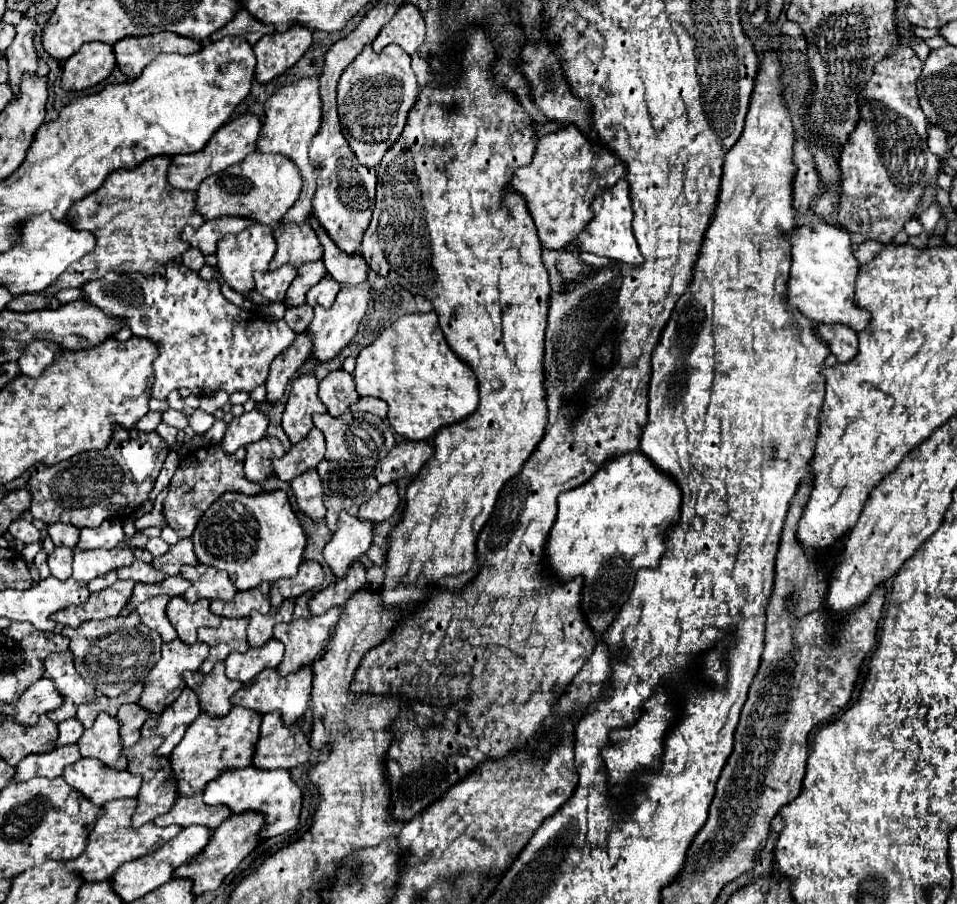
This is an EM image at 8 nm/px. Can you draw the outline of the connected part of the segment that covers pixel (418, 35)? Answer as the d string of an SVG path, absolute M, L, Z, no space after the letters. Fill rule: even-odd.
M403 3L395 17L383 25L383 29L379 31L379 35L373 41L373 49L381 51L383 47L397 43L405 53L413 55L415 49L423 43L425 39L425 21L421 17L421 11L411 5L411 3Z

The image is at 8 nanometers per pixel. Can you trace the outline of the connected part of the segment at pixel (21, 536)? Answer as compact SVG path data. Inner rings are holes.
M25 519L13 521L13 523L9 525L9 533L11 533L15 539L23 541L23 543L35 543L35 541L41 539L41 531L39 531L33 523L29 523L29 521L25 521Z

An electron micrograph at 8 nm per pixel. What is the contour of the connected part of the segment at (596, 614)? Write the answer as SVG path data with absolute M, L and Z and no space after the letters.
M639 451L611 457L611 461L607 461L591 481L559 495L559 513L547 539L547 563L561 581L569 581L577 575L585 577L581 609L595 633L603 633L617 617L633 589L637 569L655 569L659 563L659 557L663 555L663 533L679 521L681 499L683 493L679 493L679 485L675 485L671 477L663 477L663 473L659 473L659 469L655 469L655 465L651 465L651 461L647 461Z

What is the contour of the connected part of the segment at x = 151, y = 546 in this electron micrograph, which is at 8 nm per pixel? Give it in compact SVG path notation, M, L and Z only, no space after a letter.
M157 537L157 539L149 539L149 541L147 541L147 549L157 557L157 555L167 553L167 549L171 549L171 545L165 543L161 537Z

